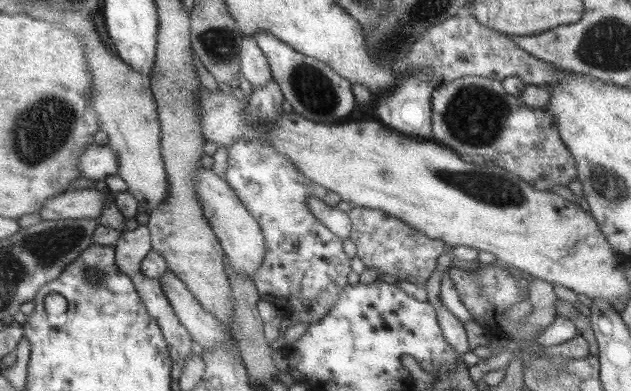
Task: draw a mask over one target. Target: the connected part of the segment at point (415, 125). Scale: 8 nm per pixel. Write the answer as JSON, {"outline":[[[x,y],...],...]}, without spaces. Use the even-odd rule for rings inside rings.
{"outline":[[[423,67],[421,71],[411,71],[410,76],[400,80],[395,91],[376,96],[376,113],[378,119],[401,135],[432,140],[432,92],[438,87],[435,73],[431,67]]]}

